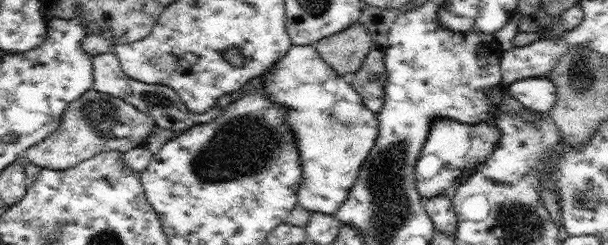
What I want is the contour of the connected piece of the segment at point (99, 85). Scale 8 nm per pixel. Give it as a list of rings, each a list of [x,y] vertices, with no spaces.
[[[114,51],[99,54],[91,59],[93,66],[92,90],[123,98],[138,110],[144,111],[148,116],[151,116],[157,126],[171,130],[175,135],[191,129],[198,124],[212,122],[217,116],[220,116],[220,112],[222,112],[222,108],[218,108],[217,106],[216,108],[212,108],[208,114],[190,112],[173,88],[164,84],[146,84],[145,82],[130,78],[130,76],[121,69],[118,56],[116,56]]]

